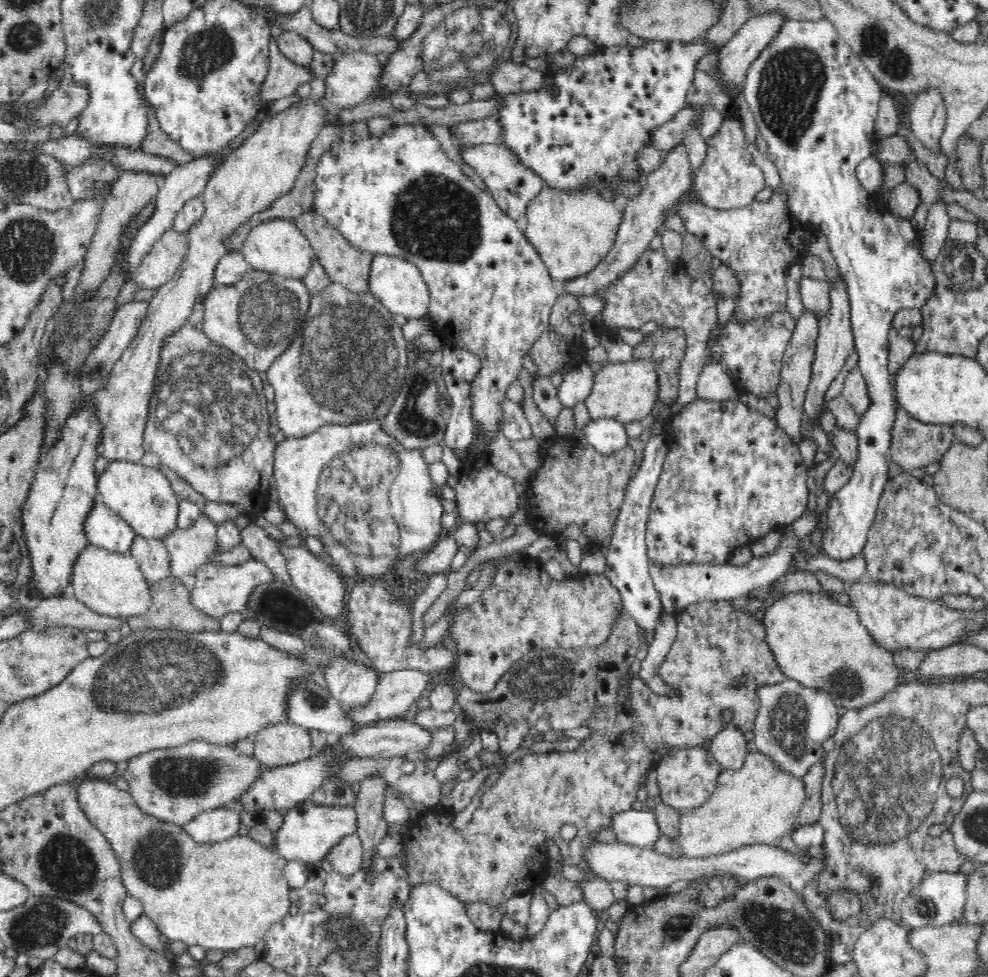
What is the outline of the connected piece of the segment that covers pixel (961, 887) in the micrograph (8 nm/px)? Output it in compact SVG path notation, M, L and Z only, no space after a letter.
M936 872L927 875L902 901L902 924L912 930L930 925L935 927L944 926L956 921L961 921L962 912L964 912L967 900L966 891L968 886L969 874L964 874L964 872Z

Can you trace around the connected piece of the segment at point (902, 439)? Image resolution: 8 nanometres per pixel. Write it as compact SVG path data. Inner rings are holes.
M902 407L895 410L895 419L891 428L890 457L905 472L938 462L952 444L950 425L928 424L916 419Z

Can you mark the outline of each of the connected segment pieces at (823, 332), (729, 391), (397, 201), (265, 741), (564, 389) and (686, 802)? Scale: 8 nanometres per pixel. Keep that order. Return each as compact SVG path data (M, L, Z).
M839 278L838 283L830 286L833 308L828 312L828 316L822 318L818 324L811 377L804 398L803 413L811 423L821 418L820 414L824 412L824 404L826 404L828 386L834 382L835 377L838 376L840 370L844 368L845 360L850 356L850 353L855 347L849 316L850 302L848 301L848 293L846 293L846 288L844 287L844 280Z
M709 358L697 380L697 395L705 400L738 400L736 380L726 372L720 361Z
M403 124L402 126L394 126L392 132L381 138L369 138L353 141L348 137L343 137L332 144L332 148L327 150L320 157L317 166L317 175L315 178L315 191L313 198L313 207L322 216L328 219L329 224L338 229L344 235L348 242L357 249L378 253L388 254L389 256L398 256L403 260L412 262L420 270L422 280L428 287L430 293L430 304L427 316L434 325L433 333L443 340L446 346L463 348L469 350L472 354L480 359L480 368L469 382L468 399L470 400L471 417L473 423L476 424L476 430L480 432L480 438L490 444L492 440L501 432L503 405L508 399L508 386L512 382L518 380L522 368L524 368L524 356L530 352L531 346L538 340L538 336L551 328L550 313L557 299L556 283L549 274L545 262L536 252L534 245L528 241L524 235L523 222L512 219L506 214L506 211L500 208L490 192L480 189L474 182L464 174L464 170L448 157L448 154L442 149L442 144L434 138L434 134L428 130L423 124Z
M286 720L260 729L254 740L254 758L262 767L296 764L312 752L309 731Z
M578 361L572 369L563 374L563 381L558 386L556 397L563 408L574 408L579 402L585 401L592 390L592 367L586 361Z
M683 746L670 751L660 759L656 771L661 802L680 814L701 808L708 802L711 794L716 791L723 769L706 748Z

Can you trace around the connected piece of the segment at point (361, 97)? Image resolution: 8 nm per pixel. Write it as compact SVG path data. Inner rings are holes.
M360 48L334 55L334 66L324 78L326 100L332 102L338 110L353 107L356 104L366 102L366 100L373 100L374 97L377 97L376 92L379 90L376 80L382 67L377 56L372 56Z

